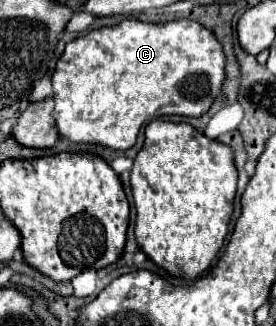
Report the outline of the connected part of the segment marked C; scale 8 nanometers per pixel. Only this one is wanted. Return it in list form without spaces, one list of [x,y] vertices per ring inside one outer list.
[[[184,18],[184,20],[164,22],[164,24],[150,24],[150,22],[140,22],[140,20],[124,20],[118,26],[92,30],[90,34],[86,34],[82,38],[76,38],[76,40],[66,44],[66,50],[64,50],[62,58],[58,60],[58,64],[56,64],[56,72],[52,74],[52,88],[54,88],[54,102],[56,102],[56,108],[54,108],[56,128],[70,142],[88,142],[88,144],[102,144],[102,146],[108,146],[112,150],[128,150],[128,148],[132,148],[136,144],[138,130],[150,118],[170,116],[170,114],[180,114],[180,116],[192,116],[194,118],[194,116],[206,114],[210,110],[212,102],[216,100],[216,96],[220,94],[224,78],[226,78],[226,56],[224,56],[222,44],[214,36],[214,32],[210,32],[208,28],[198,24],[196,20]]]

